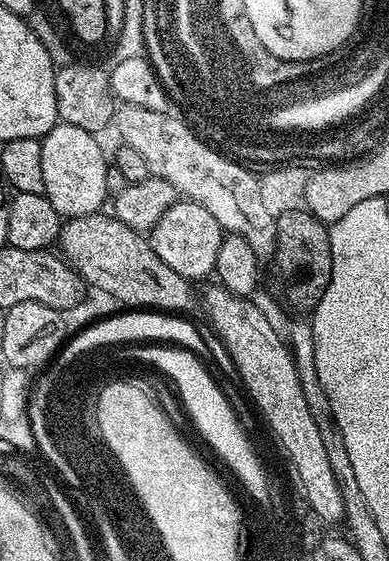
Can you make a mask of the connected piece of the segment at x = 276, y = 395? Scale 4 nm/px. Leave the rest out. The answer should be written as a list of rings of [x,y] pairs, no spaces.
[[[213,285],[204,295],[204,311],[208,314],[217,337],[224,342],[249,397],[264,414],[269,427],[267,430],[274,439],[276,434],[281,449],[288,454],[288,463],[300,482],[300,491],[304,494],[309,509],[328,523],[340,523],[344,518],[342,493],[334,479],[334,472],[330,469],[318,426],[306,407],[305,394],[298,383],[298,372],[289,344],[285,336],[275,332],[268,322],[268,311],[255,307],[252,302],[251,298],[241,298],[224,287]]]

